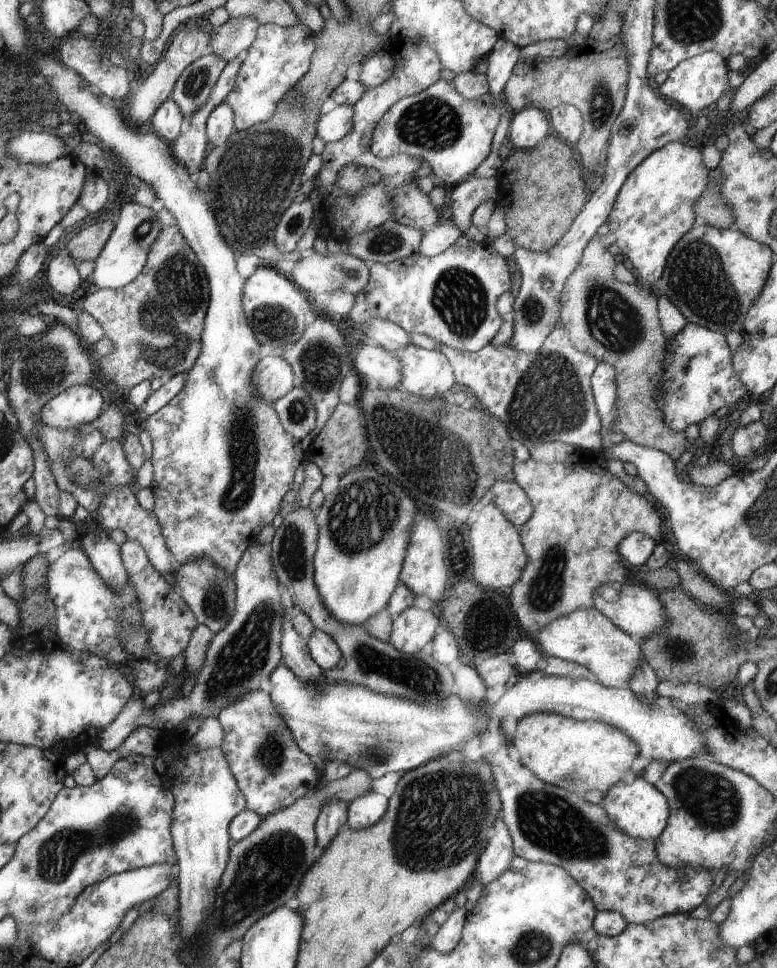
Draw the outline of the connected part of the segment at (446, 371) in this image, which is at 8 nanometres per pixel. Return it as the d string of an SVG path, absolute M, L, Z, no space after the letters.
M408 345L394 351L401 362L401 383L404 392L432 399L447 395L456 384L454 367L446 355L437 350L428 350L418 345Z

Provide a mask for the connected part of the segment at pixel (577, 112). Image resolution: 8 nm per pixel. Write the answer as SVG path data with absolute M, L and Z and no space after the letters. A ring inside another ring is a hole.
M560 105L548 113L554 134L568 141L568 144L576 144L581 139L584 119L582 111L576 105Z

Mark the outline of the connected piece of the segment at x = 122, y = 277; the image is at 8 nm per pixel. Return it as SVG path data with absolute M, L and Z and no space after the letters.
M136 201L126 203L121 209L106 246L102 249L99 258L95 260L92 283L100 289L119 289L138 279L146 270L152 243L157 239L161 228L162 225L152 207Z

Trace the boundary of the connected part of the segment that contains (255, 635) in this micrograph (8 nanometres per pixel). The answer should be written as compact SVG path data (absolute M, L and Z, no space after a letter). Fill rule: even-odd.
M255 542L247 548L246 554L240 559L236 570L234 571L235 582L235 609L232 618L227 626L214 635L207 648L206 660L204 666L196 672L196 681L192 692L188 697L173 698L157 704L150 708L146 708L142 695L132 695L128 704L124 706L120 715L116 720L112 721L110 726L104 727L104 730L98 736L98 748L105 751L114 751L122 746L127 736L134 729L140 727L148 727L152 731L158 733L168 733L178 726L180 722L184 722L192 716L200 716L202 720L208 717L217 717L219 712L227 707L228 703L234 703L236 699L243 698L244 695L250 694L252 691L260 690L260 683L268 680L272 671L278 667L278 662L282 655L282 620L287 607L287 597L283 586L279 584L279 579L274 574L274 563L271 557L262 552L262 545Z

